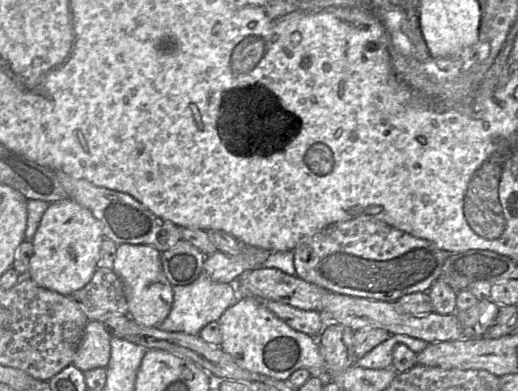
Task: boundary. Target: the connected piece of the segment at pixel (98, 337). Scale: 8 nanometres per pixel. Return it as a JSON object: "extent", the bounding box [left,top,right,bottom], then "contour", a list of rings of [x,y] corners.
{"extent":[72,321,111,372],"contour":[[[88,321],[72,364],[83,372],[106,367],[111,354],[110,338],[111,335],[100,321]]]}

